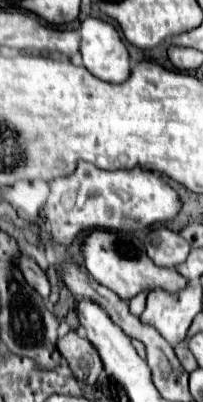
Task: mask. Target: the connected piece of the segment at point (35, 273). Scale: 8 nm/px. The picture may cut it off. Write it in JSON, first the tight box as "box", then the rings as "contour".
{"box":[21,257,51,297],"contour":[[[21,257],[21,271],[25,273],[25,279],[29,281],[29,285],[33,285],[33,289],[37,289],[37,293],[41,293],[41,297],[49,297],[51,295],[51,283],[45,275],[45,271],[31,259]]]}

